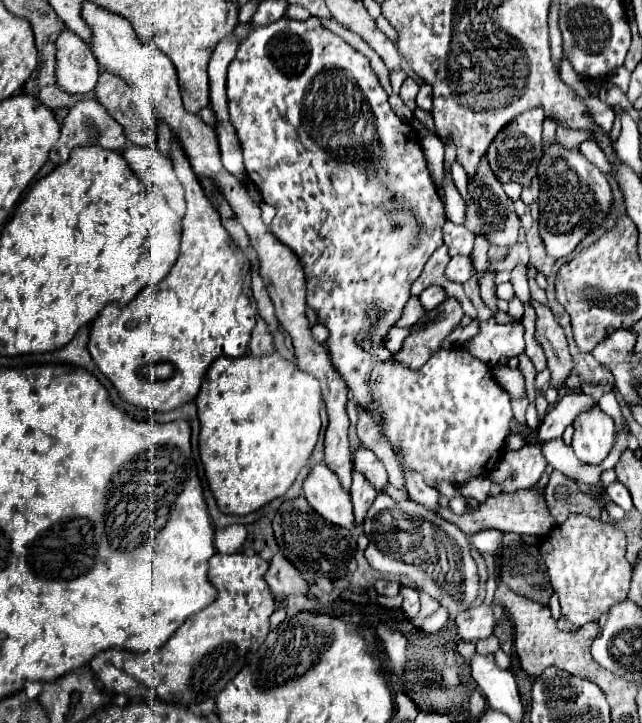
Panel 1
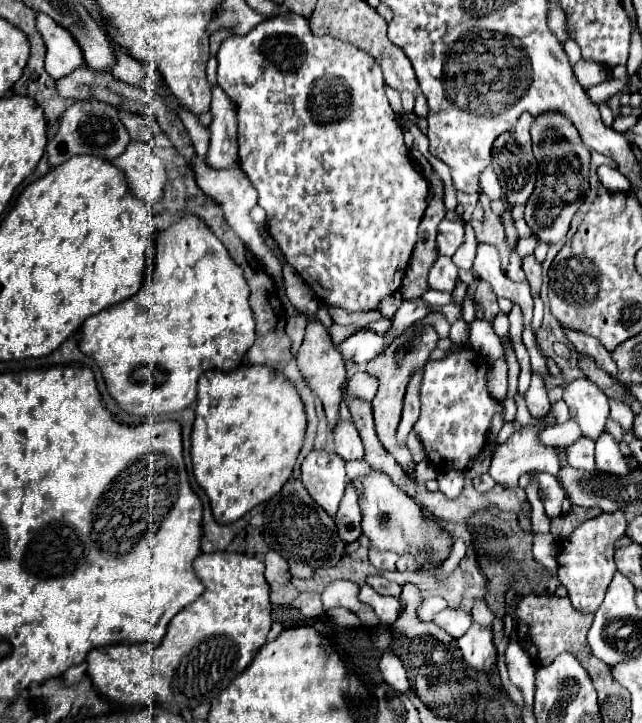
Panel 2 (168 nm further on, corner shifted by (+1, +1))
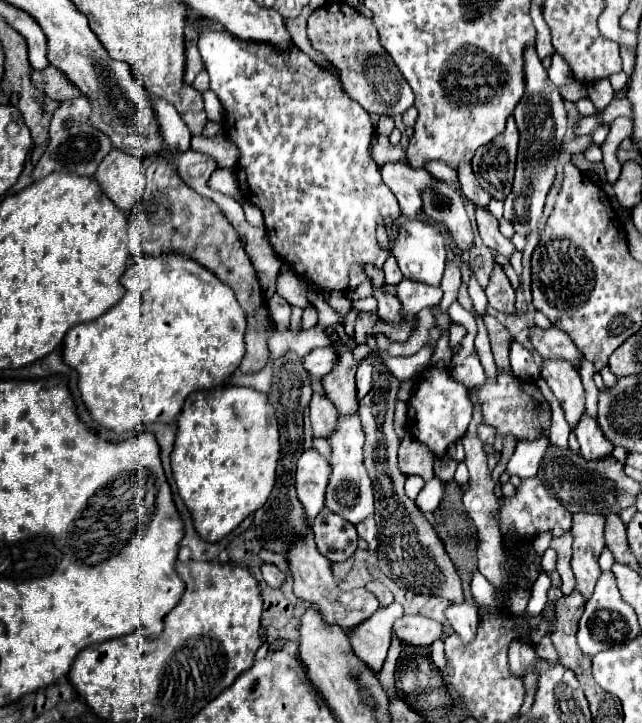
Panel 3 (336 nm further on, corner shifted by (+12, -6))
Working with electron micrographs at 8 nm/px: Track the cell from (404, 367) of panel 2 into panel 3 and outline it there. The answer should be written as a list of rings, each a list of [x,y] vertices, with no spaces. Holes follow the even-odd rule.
[[[380,374],[374,380],[372,390],[360,400],[358,416],[366,432],[364,444],[364,468],[374,486],[376,500],[376,522],[378,522],[378,550],[376,558],[380,570],[394,580],[400,588],[424,596],[440,596],[450,602],[462,602],[460,578],[448,558],[444,544],[436,536],[432,524],[422,516],[414,500],[404,492],[406,476],[398,470],[398,436],[394,432],[394,400],[398,392],[398,380],[392,374]]]

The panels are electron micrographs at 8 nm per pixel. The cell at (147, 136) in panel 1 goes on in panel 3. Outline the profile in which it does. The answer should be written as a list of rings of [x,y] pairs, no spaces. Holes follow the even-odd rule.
[[[152,158],[146,162],[148,172],[154,178],[146,178],[146,188],[144,188],[144,212],[146,212],[146,226],[142,228],[142,242],[140,242],[140,252],[144,256],[162,256],[162,254],[182,254],[210,272],[214,272],[224,284],[228,284],[242,310],[246,312],[246,334],[244,334],[244,344],[246,344],[246,354],[242,358],[240,370],[244,374],[254,374],[260,372],[268,362],[268,346],[266,340],[272,334],[272,322],[268,316],[266,300],[262,296],[262,288],[258,284],[256,272],[252,268],[252,262],[248,260],[242,242],[232,228],[232,224],[222,216],[220,208],[212,202],[196,194],[192,188],[188,188],[176,170],[168,164],[168,160]]]

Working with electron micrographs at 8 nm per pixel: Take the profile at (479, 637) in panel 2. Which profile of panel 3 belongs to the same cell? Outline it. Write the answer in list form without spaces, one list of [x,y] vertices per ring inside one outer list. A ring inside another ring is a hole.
[[[464,600],[460,604],[450,604],[444,614],[446,614],[452,630],[460,636],[462,642],[474,640],[476,628],[478,628],[478,608],[476,608],[476,604],[468,602],[468,600]]]

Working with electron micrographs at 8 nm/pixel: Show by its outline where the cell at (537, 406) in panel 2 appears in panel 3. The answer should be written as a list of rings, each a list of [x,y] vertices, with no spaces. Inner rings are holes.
[[[512,342],[512,346],[510,346],[510,364],[512,364],[512,372],[518,378],[524,378],[524,380],[540,378],[540,370],[534,362],[534,356],[530,354],[530,350],[526,350],[518,342]]]

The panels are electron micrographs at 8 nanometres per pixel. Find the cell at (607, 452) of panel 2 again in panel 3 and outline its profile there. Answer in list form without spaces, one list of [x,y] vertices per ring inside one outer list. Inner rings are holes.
[[[584,412],[584,416],[580,418],[580,424],[576,424],[574,434],[580,442],[580,454],[588,460],[596,460],[602,456],[608,456],[612,452],[612,442],[604,440],[604,434],[600,434],[600,428],[596,424],[596,420],[592,420],[592,416],[588,416]]]

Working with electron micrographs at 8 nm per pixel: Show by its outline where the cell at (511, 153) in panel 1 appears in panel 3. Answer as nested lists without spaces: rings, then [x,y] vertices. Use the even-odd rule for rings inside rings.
[[[510,116],[506,122],[506,130],[496,140],[480,148],[472,160],[472,168],[480,186],[492,198],[504,200],[512,192],[516,154],[518,154],[518,128],[514,116]]]

